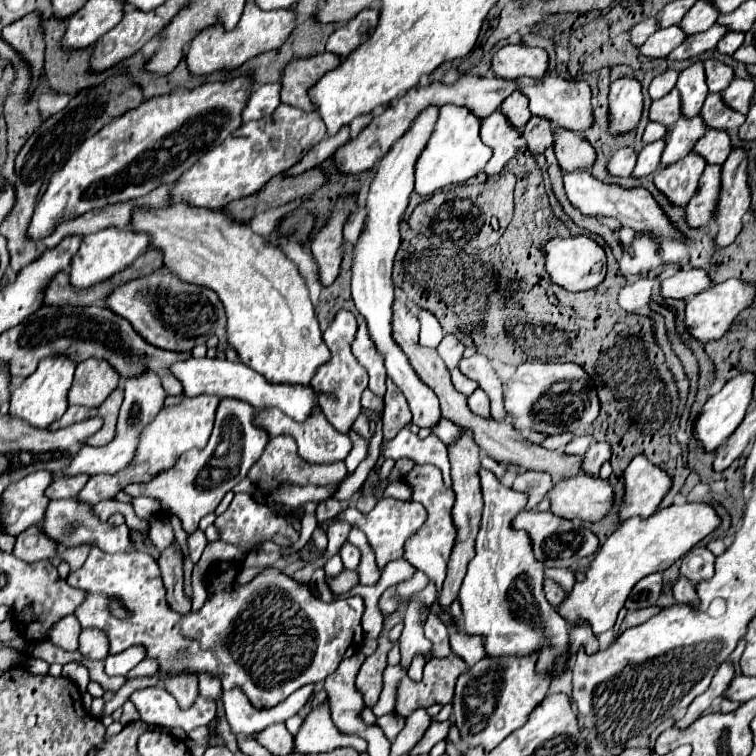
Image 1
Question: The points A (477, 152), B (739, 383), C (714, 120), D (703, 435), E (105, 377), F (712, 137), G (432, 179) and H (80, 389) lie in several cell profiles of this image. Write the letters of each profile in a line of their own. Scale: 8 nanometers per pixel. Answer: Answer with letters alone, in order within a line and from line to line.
A G
B D
C
E H
F

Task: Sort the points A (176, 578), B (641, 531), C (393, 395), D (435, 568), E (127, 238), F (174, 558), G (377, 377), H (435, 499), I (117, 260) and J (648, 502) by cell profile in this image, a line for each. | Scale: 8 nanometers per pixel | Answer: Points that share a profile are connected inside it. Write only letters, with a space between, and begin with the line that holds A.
A F
B
C
D H
E I
G
J

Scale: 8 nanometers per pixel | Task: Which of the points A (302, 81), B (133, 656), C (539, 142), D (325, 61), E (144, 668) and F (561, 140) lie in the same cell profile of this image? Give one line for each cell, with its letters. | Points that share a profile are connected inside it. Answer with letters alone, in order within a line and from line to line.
A D
B
C
E
F

